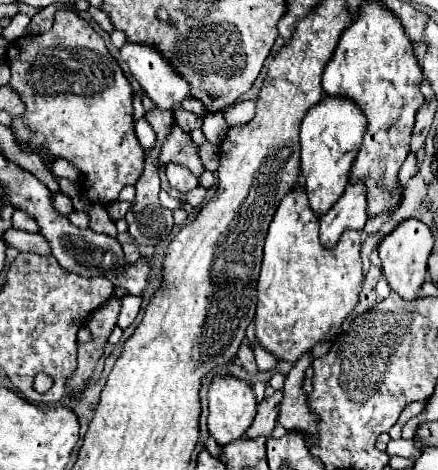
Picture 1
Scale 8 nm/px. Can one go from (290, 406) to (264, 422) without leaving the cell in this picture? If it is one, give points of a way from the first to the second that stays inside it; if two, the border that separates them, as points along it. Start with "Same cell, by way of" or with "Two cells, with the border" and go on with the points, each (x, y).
Two cells, with the border (277, 424), (276, 420), (279, 416), (279, 405), (281, 404), (283, 398), (282, 390)

